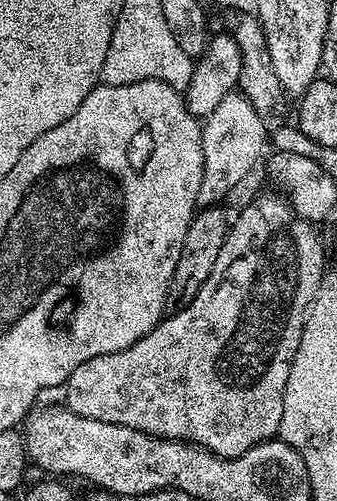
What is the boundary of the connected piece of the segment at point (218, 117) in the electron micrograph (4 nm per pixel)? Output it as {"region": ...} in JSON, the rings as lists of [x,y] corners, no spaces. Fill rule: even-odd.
{"region":[[[243,92],[226,94],[218,107],[203,121],[202,134],[202,186],[198,190],[197,205],[216,206],[227,192],[232,192],[252,172],[252,167],[265,155],[264,143],[270,136],[269,128],[258,118],[258,110],[250,106]]]}

